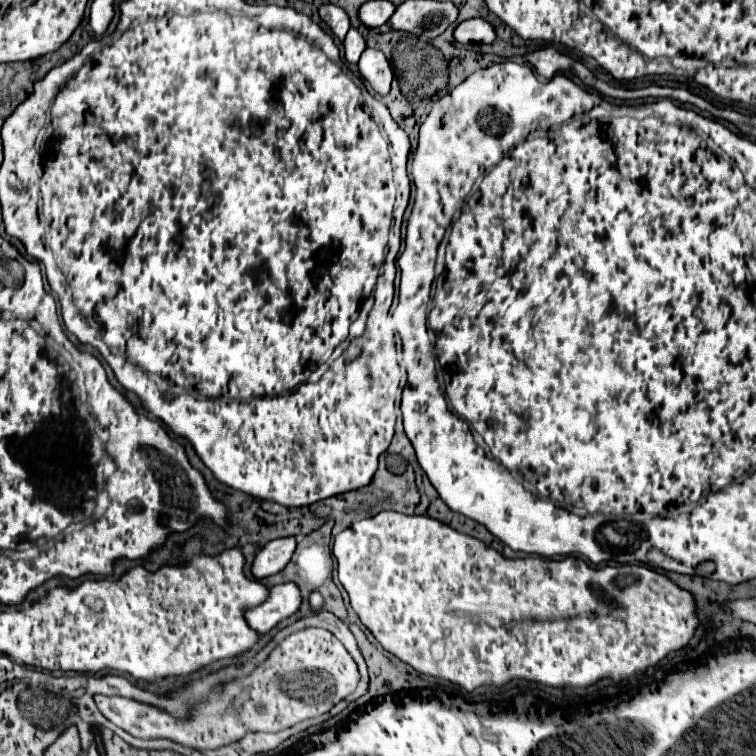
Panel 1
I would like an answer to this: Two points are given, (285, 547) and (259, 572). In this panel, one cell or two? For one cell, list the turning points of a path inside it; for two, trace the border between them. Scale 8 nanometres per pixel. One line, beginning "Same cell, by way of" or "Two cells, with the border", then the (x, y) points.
Same cell, by way of (264, 558)

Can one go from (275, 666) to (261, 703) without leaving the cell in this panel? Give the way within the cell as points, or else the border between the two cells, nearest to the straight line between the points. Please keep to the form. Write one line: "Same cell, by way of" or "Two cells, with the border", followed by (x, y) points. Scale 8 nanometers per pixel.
Same cell, by way of (268, 697)

